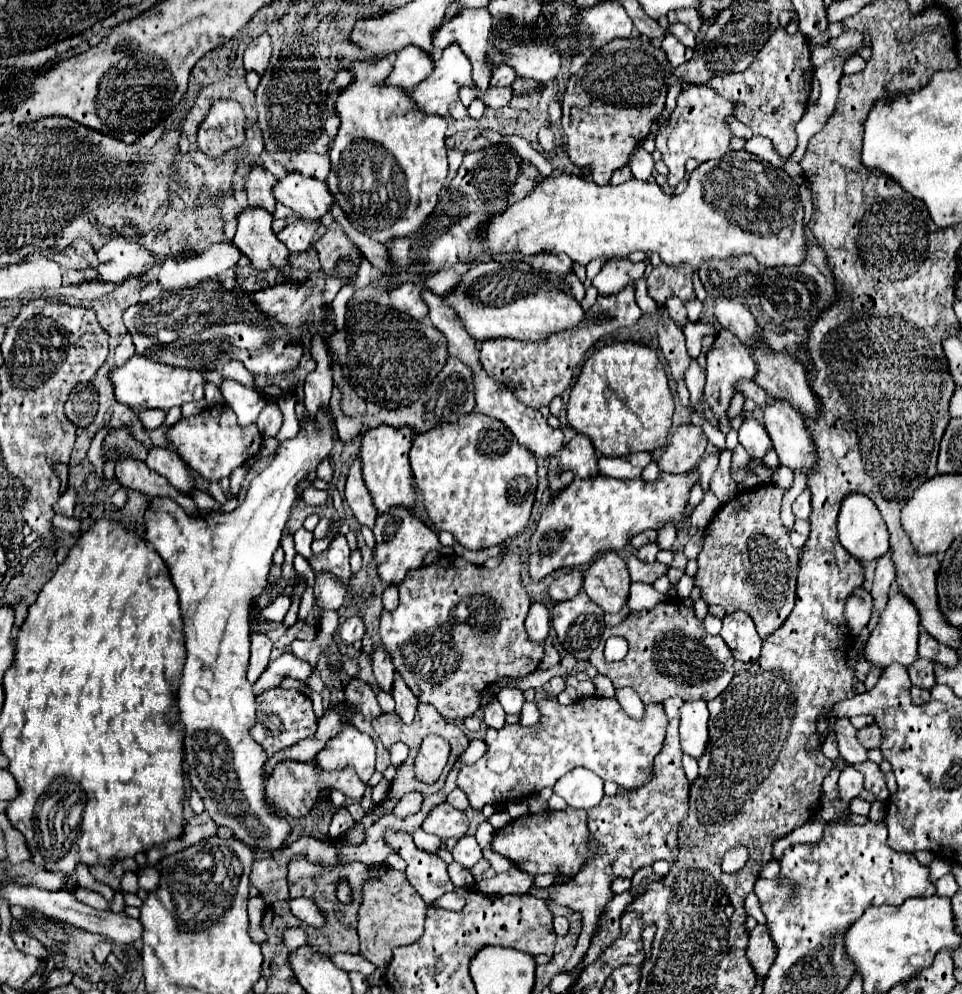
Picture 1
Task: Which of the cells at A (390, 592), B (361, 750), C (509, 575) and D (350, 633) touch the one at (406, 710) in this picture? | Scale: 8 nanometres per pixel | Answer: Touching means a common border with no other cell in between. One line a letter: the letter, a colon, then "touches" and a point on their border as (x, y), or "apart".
A: apart
B: apart
C: touches (408, 686)
D: apart

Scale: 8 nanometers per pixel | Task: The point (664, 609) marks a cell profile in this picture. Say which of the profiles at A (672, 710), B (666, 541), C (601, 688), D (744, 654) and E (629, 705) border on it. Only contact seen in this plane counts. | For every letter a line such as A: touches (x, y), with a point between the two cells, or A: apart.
A: touches (674, 696)
B: apart
C: touches (608, 679)
D: touches (727, 646)
E: touches (634, 691)

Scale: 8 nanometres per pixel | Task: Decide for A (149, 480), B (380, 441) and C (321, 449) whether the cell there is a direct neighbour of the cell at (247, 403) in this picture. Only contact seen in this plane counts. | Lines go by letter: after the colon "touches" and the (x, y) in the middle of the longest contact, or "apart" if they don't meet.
A: apart
B: apart
C: apart

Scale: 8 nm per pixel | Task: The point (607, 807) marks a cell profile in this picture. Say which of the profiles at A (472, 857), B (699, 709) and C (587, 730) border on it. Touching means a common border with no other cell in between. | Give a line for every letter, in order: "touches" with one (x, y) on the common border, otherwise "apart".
A: apart
B: touches (679, 738)
C: touches (653, 764)

